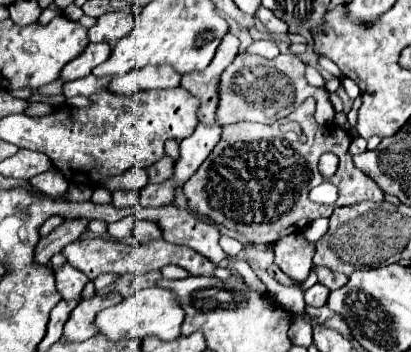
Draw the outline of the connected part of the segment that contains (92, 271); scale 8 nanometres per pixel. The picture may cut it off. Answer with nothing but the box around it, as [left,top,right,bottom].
[62,238,214,280]

